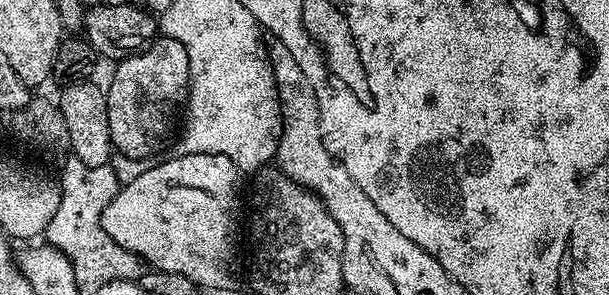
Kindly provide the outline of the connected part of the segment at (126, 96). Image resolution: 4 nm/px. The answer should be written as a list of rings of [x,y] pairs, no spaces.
[[[159,35],[145,48],[131,52],[117,61],[110,85],[105,85],[108,106],[108,130],[115,153],[130,160],[146,160],[170,132],[170,119],[190,94],[188,50],[176,38]]]

